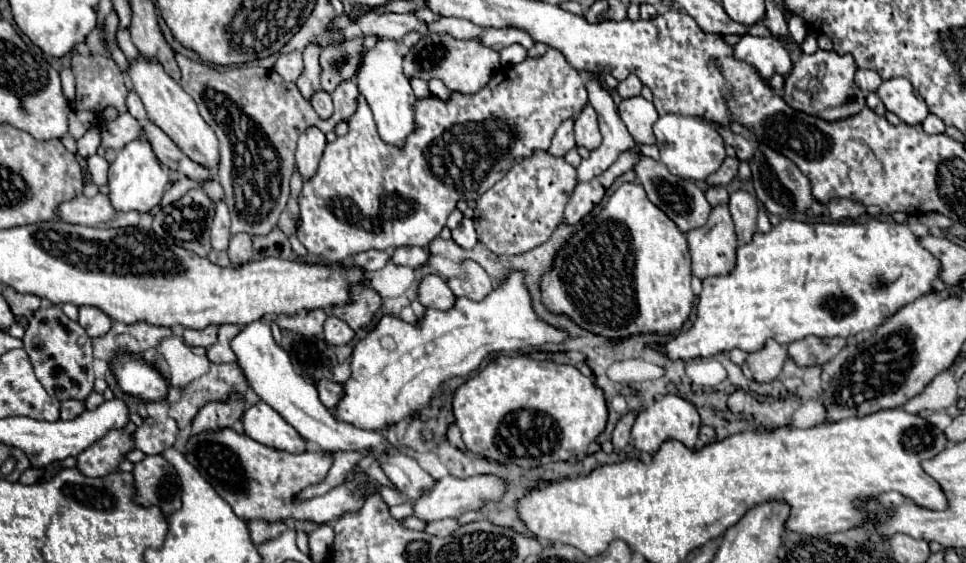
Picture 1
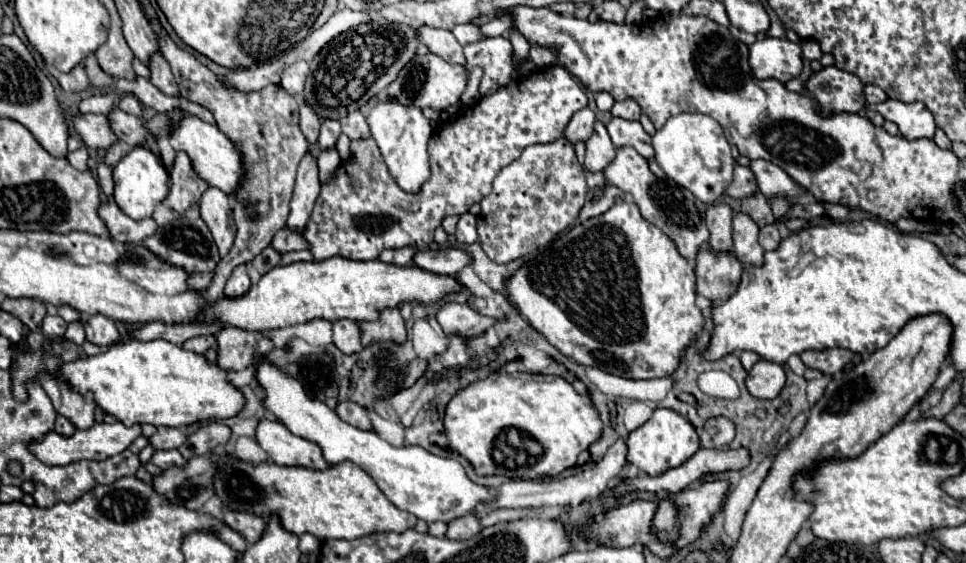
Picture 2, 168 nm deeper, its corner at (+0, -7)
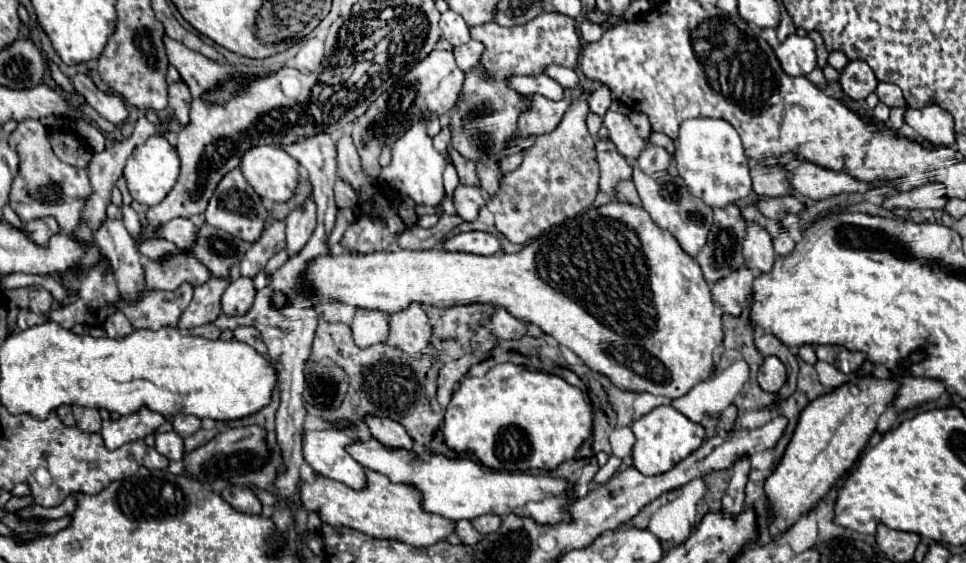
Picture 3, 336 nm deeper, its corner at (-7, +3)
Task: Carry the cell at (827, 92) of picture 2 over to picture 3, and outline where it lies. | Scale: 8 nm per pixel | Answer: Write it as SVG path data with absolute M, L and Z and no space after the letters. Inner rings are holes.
M849 61L849 65L841 71L839 83L847 97L851 97L853 101L859 101L871 95L877 89L879 81L873 69L865 61Z

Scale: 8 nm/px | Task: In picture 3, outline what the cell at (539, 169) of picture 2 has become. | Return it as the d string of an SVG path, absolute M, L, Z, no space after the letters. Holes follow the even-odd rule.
M583 91L581 97L569 105L557 129L541 135L525 153L523 163L505 175L499 193L487 199L487 207L495 215L495 227L509 241L527 243L537 239L549 227L577 217L595 201L599 191L599 165L595 141L585 125L589 95L591 91Z

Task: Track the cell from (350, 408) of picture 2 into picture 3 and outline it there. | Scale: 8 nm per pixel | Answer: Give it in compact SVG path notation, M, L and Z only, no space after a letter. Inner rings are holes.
M369 417L369 419L365 419L365 423L367 423L367 427L371 429L373 437L375 437L385 449L407 449L407 451L415 453L415 449L413 449L413 439L411 439L409 433L405 431L405 427L399 425L397 421Z

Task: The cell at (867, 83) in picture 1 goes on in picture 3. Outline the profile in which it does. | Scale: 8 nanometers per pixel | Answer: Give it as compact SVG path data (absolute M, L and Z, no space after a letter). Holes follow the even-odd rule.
M879 83L877 85L877 97L887 105L887 107L905 107L905 99L903 93L897 85L893 83Z

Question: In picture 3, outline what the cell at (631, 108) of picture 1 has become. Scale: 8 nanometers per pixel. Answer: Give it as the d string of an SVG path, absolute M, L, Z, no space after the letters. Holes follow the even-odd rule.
M607 111L603 117L603 125L609 131L609 139L627 161L633 161L637 155L641 155L647 143L637 135L637 131L633 131L633 123L629 123L627 115Z

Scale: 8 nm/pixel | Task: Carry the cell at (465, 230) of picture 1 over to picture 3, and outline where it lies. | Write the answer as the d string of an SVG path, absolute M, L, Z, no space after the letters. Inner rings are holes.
M457 185L457 189L453 191L453 203L457 213L465 219L465 221L475 221L479 207L485 203L483 193L479 187L471 187L471 185Z

